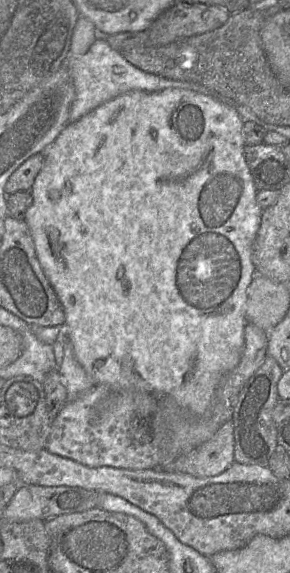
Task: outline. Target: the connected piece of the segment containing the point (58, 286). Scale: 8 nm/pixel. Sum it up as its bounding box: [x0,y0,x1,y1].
[24,88,262,454]

